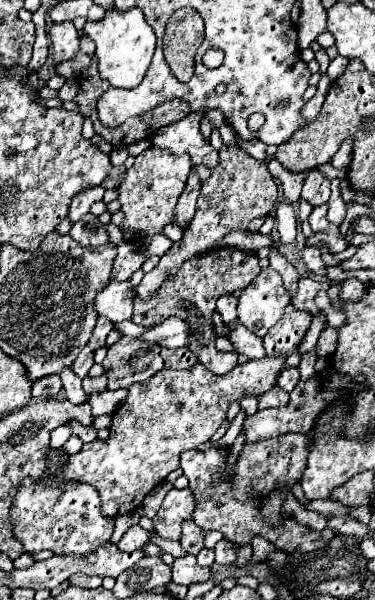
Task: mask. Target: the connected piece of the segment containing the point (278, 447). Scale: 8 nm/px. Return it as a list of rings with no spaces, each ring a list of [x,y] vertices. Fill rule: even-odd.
[[[283,434],[257,444],[245,444],[235,464],[233,482],[227,482],[225,458],[219,448],[213,446],[205,452],[183,452],[181,468],[189,478],[189,488],[197,498],[193,522],[203,530],[219,530],[225,540],[237,546],[249,544],[249,540],[259,534],[285,552],[313,552],[323,548],[335,534],[333,530],[325,528],[321,532],[315,532],[281,514],[281,504],[285,494],[289,492],[289,486],[293,482],[299,482],[305,470],[307,446],[309,438],[305,434]],[[215,472],[221,472],[221,484],[217,488],[211,488],[211,476]]]

